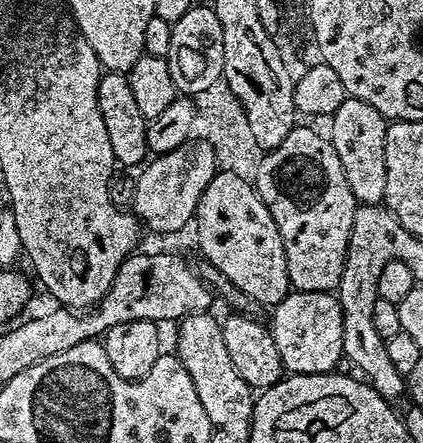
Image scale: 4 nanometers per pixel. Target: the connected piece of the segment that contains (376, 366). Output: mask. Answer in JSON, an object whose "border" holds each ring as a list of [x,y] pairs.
{"border":[[[376,271],[345,272],[338,286],[338,296],[342,307],[342,343],[344,344],[344,357],[357,369],[355,372],[370,382],[377,395],[392,403],[395,402],[395,397],[400,397],[403,393],[405,396],[406,377],[405,374],[396,370],[394,362],[390,360],[390,355],[386,351],[385,334],[379,333],[374,327],[374,307],[378,300],[377,287],[378,272]]]}

